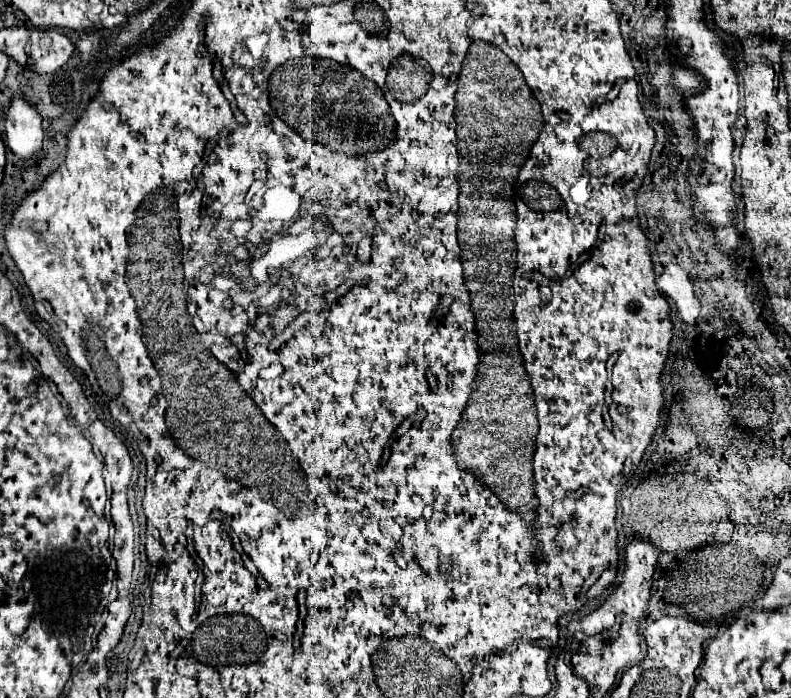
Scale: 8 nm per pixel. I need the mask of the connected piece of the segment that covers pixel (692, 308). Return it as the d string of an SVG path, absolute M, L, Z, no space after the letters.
M674 263L666 265L664 273L658 279L658 287L666 297L670 297L676 303L676 309L686 323L698 325L700 301L688 279L688 273L682 267L678 267Z

